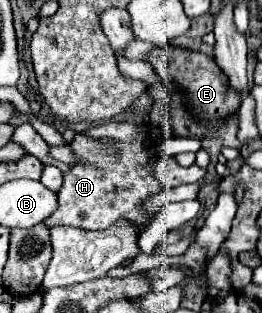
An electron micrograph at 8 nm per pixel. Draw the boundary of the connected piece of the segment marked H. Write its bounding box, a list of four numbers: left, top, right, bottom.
[44,133,162,231]

